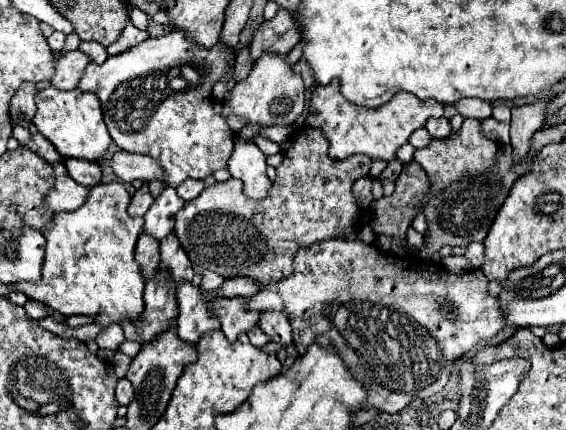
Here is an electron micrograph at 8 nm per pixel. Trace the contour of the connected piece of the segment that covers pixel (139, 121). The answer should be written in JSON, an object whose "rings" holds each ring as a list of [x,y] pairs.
{"rings":[[[171,31],[163,37],[149,37],[135,49],[109,57],[103,65],[89,63],[79,89],[93,91],[99,97],[109,135],[119,145],[119,149],[155,157],[171,179],[167,183],[171,187],[179,187],[187,177],[201,179],[217,169],[225,169],[229,161],[235,133],[227,125],[225,117],[213,111],[211,89],[229,71],[229,61],[233,57],[235,49],[223,43],[205,49],[189,41],[183,31]]]}

